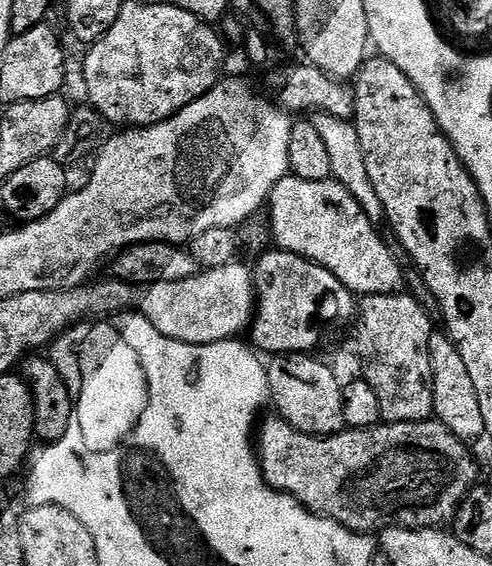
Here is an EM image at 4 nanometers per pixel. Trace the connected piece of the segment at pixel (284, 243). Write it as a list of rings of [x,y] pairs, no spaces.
[[[292,175],[280,181],[267,202],[276,248],[294,253],[335,274],[354,295],[395,293],[402,288],[401,265],[377,234],[378,226],[335,180],[308,181]]]

